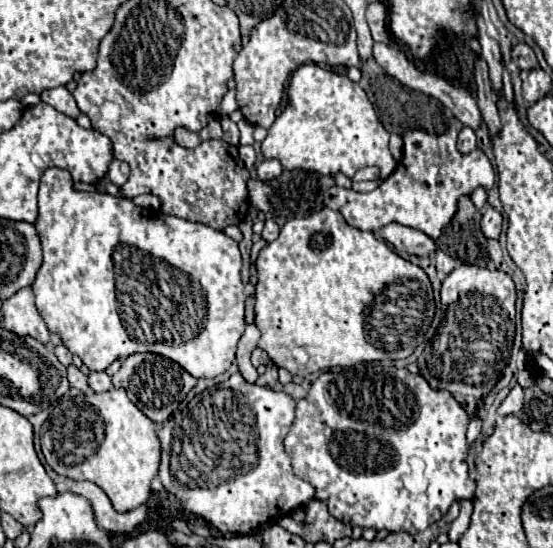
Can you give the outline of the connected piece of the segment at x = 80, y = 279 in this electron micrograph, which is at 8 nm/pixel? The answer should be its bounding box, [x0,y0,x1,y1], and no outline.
[31,167,245,379]

